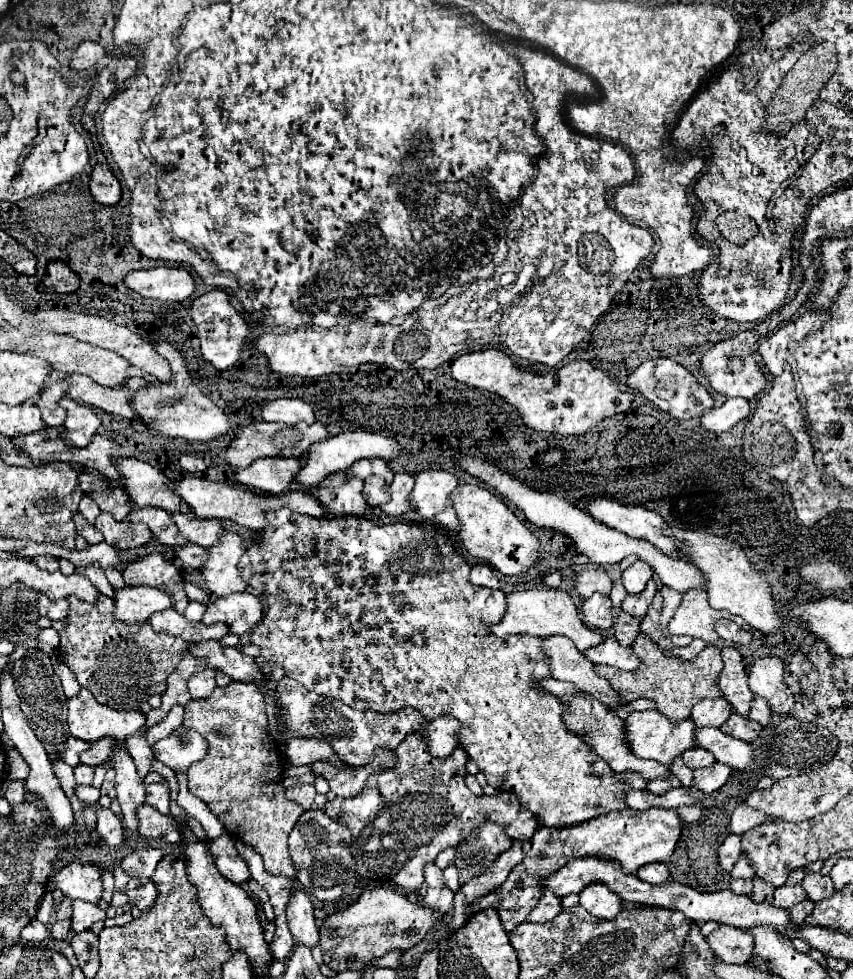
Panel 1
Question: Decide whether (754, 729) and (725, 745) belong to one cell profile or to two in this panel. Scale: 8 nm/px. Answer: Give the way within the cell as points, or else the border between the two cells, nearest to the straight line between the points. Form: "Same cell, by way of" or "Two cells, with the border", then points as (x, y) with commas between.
Two cells, with the border (720, 728), (725, 734), (727, 734), (727, 736), (732, 736), (733, 738), (752, 743)

